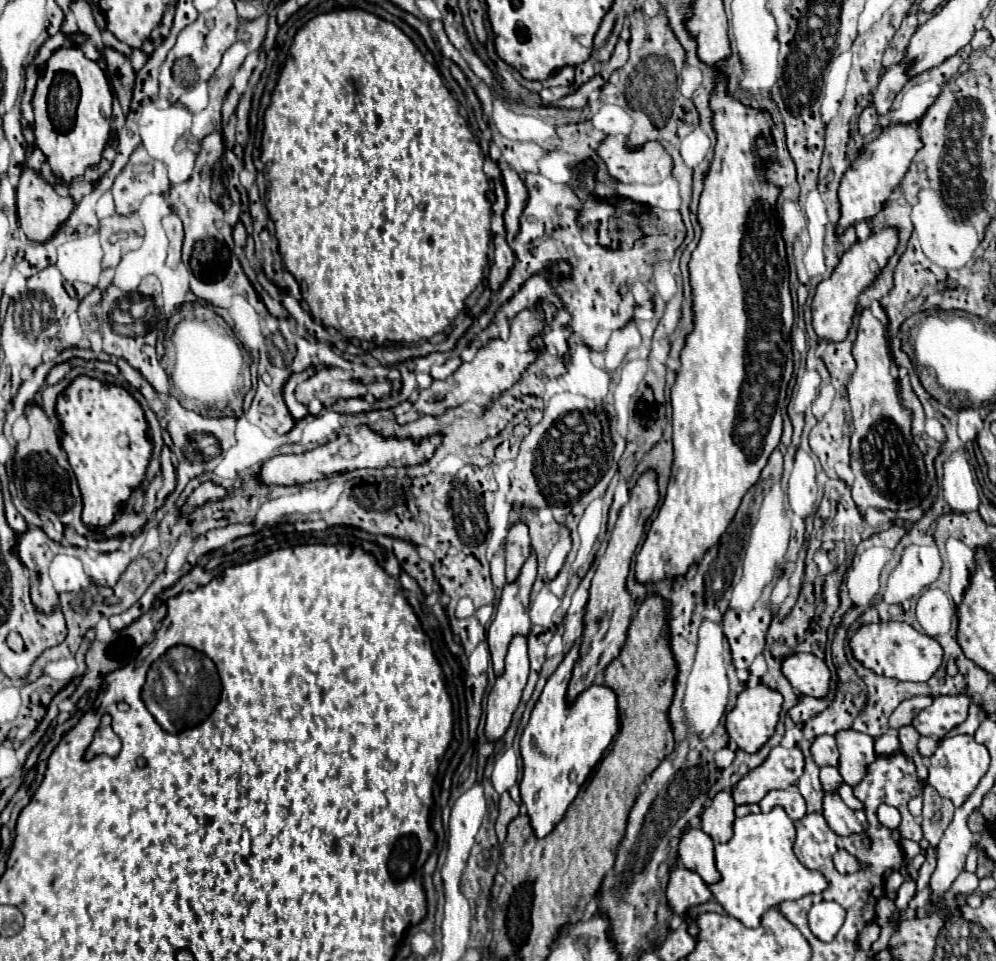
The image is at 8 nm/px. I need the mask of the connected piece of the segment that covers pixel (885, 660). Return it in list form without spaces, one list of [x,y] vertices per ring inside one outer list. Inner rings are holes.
[[[879,622],[879,624],[861,626],[851,640],[851,648],[855,658],[865,668],[881,676],[891,676],[891,678],[909,680],[909,682],[929,680],[937,672],[943,660],[943,650],[935,638],[923,632],[917,632],[913,626],[903,622]]]

